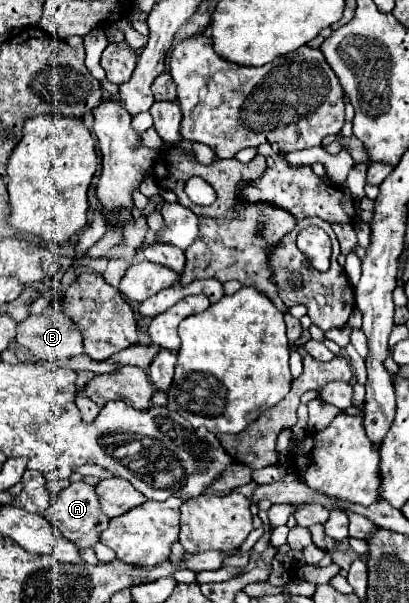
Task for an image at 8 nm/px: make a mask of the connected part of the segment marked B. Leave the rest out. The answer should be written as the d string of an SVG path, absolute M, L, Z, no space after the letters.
M43 311L41 315L29 315L17 325L19 345L31 351L29 361L59 361L63 357L83 353L81 329L65 313Z

